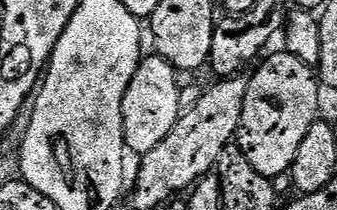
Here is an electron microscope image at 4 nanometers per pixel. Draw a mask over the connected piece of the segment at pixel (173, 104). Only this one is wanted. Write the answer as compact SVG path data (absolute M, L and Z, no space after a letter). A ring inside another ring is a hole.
M160 56L146 57L137 67L121 111L121 122L125 125L125 144L128 149L144 156L159 145L169 135L183 114L181 90L177 87L178 71L170 62Z

